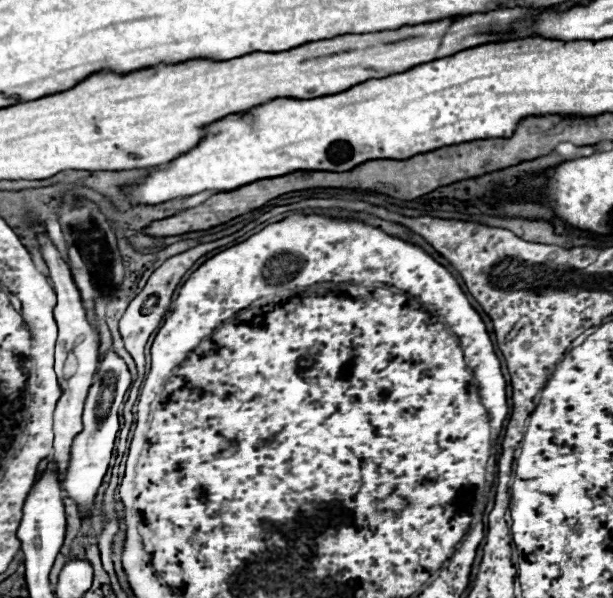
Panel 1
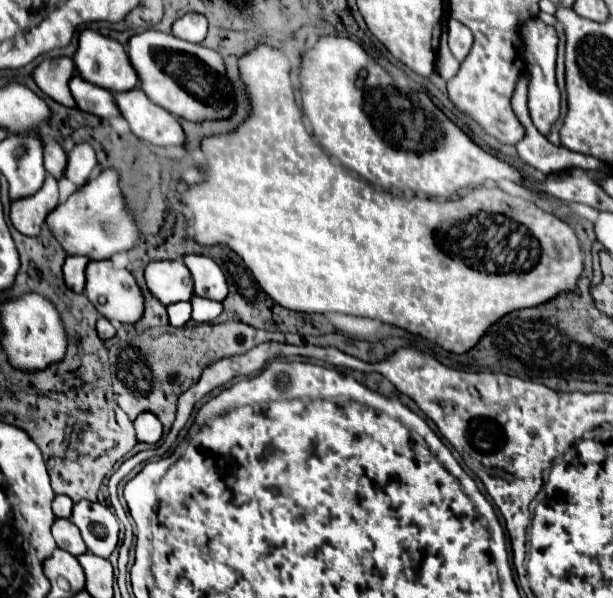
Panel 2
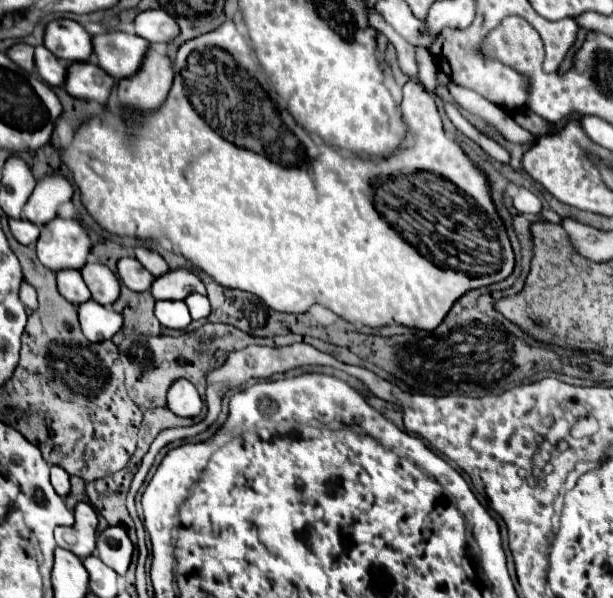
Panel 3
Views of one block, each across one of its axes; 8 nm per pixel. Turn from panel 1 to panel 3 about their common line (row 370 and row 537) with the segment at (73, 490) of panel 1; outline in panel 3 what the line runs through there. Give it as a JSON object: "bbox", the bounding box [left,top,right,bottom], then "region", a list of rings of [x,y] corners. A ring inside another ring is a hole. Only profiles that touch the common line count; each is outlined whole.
{"bbox":[96,526,134,576],"region":[[[108,526],[104,532],[98,534],[96,548],[98,548],[98,558],[106,566],[110,566],[120,576],[126,574],[134,546],[132,546],[132,540],[128,538],[124,528]]]}

